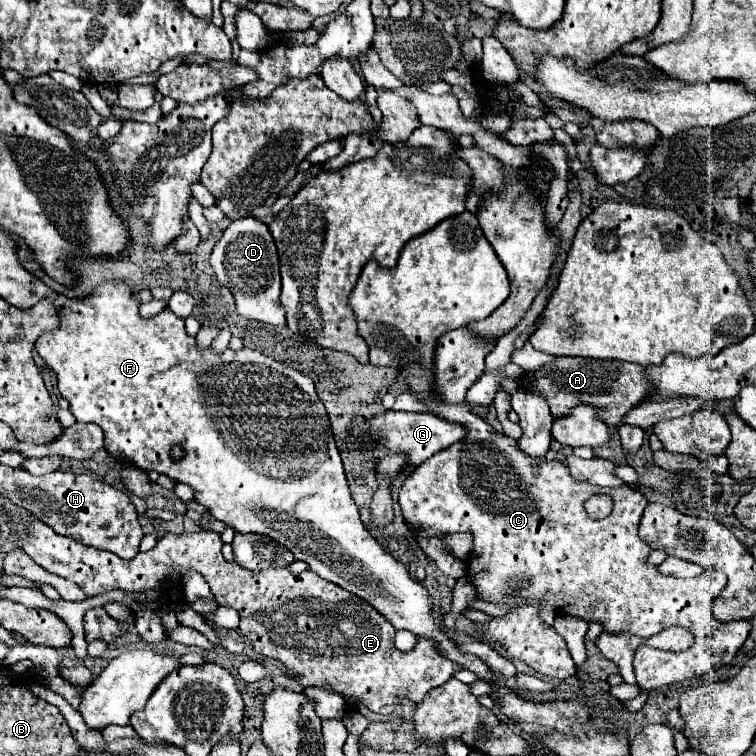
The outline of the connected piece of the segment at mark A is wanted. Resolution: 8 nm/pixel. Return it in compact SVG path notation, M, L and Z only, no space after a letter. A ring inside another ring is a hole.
M557 357L547 369L525 375L531 387L545 395L553 417L563 417L571 407L589 403L601 407L599 417L611 427L619 427L623 417L641 401L655 393L655 387L647 379L643 367L625 361L603 361L603 359L581 359L581 357Z

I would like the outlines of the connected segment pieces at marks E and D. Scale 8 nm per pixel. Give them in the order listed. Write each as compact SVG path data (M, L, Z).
M31 517L29 519L29 533L17 539L17 545L43 569L49 573L55 573L63 579L69 579L77 583L83 593L89 597L111 591L111 589L125 589L125 591L147 591L147 589L159 589L163 595L169 595L173 589L173 583L167 581L167 569L175 567L181 575L187 569L199 571L205 581L209 583L215 599L219 605L233 607L241 615L239 631L251 641L253 649L265 657L279 659L283 665L287 665L295 675L299 675L299 683L303 687L313 687L313 685L331 685L335 691L343 693L349 697L351 703L361 701L365 707L369 707L373 713L389 715L395 709L397 697L409 697L411 701L419 703L423 695L433 689L443 685L453 673L461 671L461 665L455 665L443 653L439 651L437 643L431 639L417 639L415 647L411 651L399 651L393 643L395 639L395 627L379 615L367 601L361 597L355 597L353 593L341 589L335 583L329 583L315 575L313 571L303 571L303 573L291 573L289 569L265 569L265 571L247 571L239 567L235 561L229 563L221 555L221 539L215 531L199 531L191 535L173 535L169 533L163 537L151 551L147 553L137 553L133 559L125 561L117 557L115 553L101 551L95 547L87 547L71 537L57 535L49 525L41 523L39 519Z
M253 217L233 221L223 231L223 237L217 241L217 245L213 247L211 267L215 269L219 283L229 287L229 291L233 293L237 313L241 317L247 317L265 325L273 325L273 327L287 325L285 309L279 303L281 277L279 277L277 249L265 223L259 223Z

